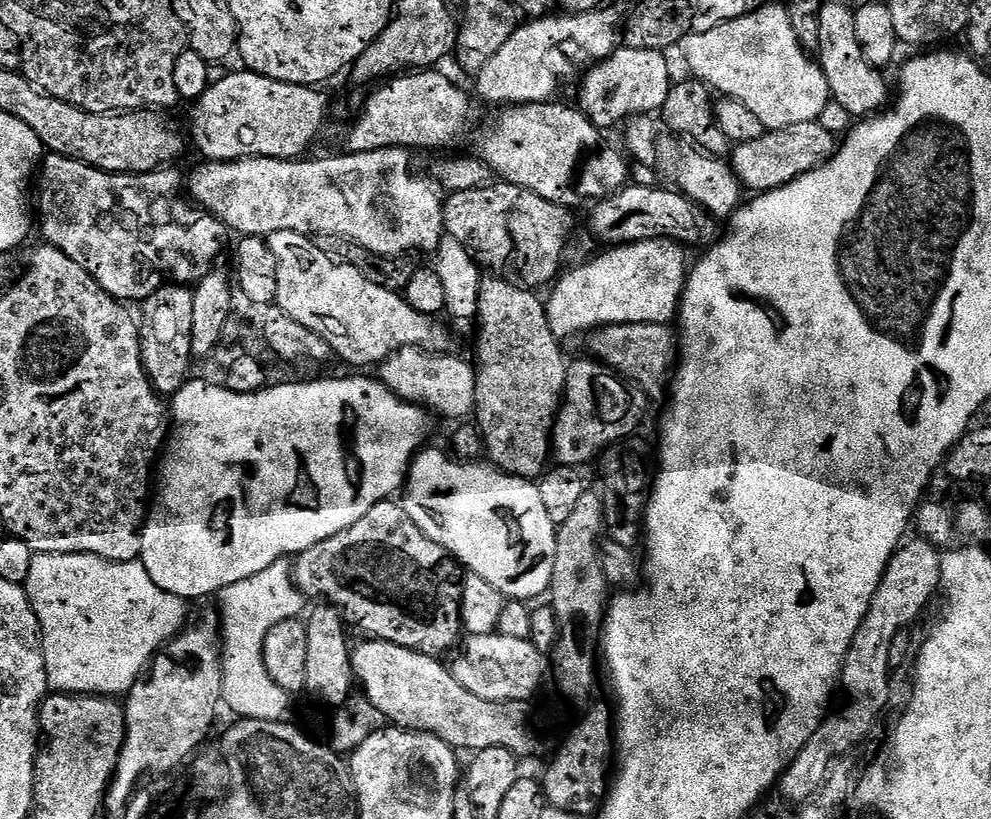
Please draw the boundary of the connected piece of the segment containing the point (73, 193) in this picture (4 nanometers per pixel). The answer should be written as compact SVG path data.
M48 152L43 157L42 163L38 168L38 184L40 180L38 228L44 231L43 239L47 243L53 244L58 250L62 250L62 254L66 254L66 258L78 262L78 266L82 266L82 270L90 273L98 282L98 286L102 286L102 290L106 290L106 294L110 294L115 300L121 302L133 302L132 300L142 302L146 298L150 298L150 294L154 294L159 288L163 288L165 284L195 286L199 280L206 278L206 274L210 274L217 267L216 259L223 254L224 247L228 244L230 229L219 218L211 216L205 208L200 207L199 204L189 199L185 189L182 187L182 176L180 180L178 169L179 167L176 166L165 166L157 168L154 172L143 172L142 174L107 172L106 170L98 170L86 162L78 162L74 158L66 158L57 152Z

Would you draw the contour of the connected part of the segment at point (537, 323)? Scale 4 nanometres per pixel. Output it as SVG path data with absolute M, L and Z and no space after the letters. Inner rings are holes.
M488 274L481 279L478 292L478 310L475 323L480 324L480 337L476 340L476 406L475 423L484 435L484 450L487 459L497 464L501 473L520 476L535 481L549 467L552 450L552 428L564 398L564 387L568 377L569 361L564 360L561 341L550 330L548 309L543 299L539 300L533 289L505 278L499 274Z

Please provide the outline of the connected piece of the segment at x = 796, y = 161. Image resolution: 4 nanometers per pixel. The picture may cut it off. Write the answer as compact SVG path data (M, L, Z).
M798 122L798 126L765 130L758 138L754 138L754 142L736 144L730 152L732 172L752 194L772 192L802 174L813 172L827 164L838 147L838 140L832 137L831 130L822 125L820 122Z

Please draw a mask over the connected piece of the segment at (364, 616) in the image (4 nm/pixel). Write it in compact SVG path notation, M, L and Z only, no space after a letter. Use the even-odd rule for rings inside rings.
M394 498L383 500L374 506L373 510L366 514L366 517L360 518L354 526L342 530L340 534L336 534L333 538L326 538L326 542L318 542L318 546L301 552L294 560L294 575L305 597L317 596L315 598L317 601L336 605L344 613L345 621L349 625L357 624L362 631L368 632L364 634L369 637L385 640L391 644L397 644L403 648L409 648L415 652L437 658L443 657L443 652L450 651L449 653L451 653L462 640L462 576L460 580L460 571L462 572L461 565L457 563L453 556L441 544L434 542L426 534L422 534L422 530L414 522L414 518L410 518L407 507L401 501L398 503L398 500Z

